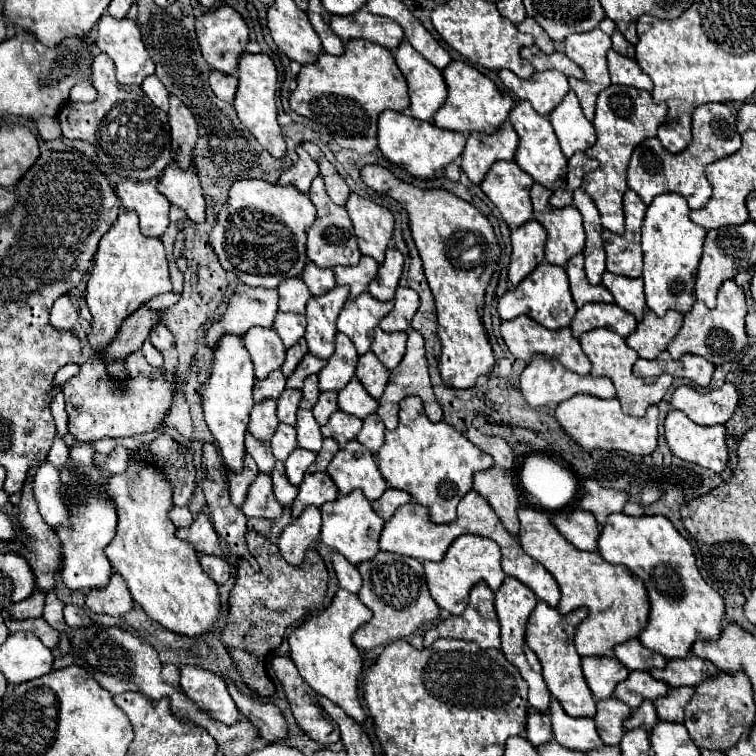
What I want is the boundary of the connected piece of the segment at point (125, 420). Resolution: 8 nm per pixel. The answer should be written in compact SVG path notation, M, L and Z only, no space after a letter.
M89 360L81 364L81 372L63 386L63 392L69 414L69 432L79 442L95 442L99 438L123 438L157 430L175 402L177 382L175 378L169 378L165 368L161 368L155 378L139 376L113 380L109 378L105 364Z

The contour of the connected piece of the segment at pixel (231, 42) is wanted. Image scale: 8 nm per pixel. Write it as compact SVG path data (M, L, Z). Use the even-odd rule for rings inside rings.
M221 6L215 12L207 12L199 16L195 22L195 32L197 32L201 54L209 62L209 66L225 74L235 74L239 68L239 58L245 54L245 46L249 42L249 28L241 18L241 14L231 6Z

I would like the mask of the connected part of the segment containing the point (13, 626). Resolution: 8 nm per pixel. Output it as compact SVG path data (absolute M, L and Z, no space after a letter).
M25 618L25 620L7 620L5 622L9 632L33 632L47 648L55 648L57 640L59 640L59 632L53 630L43 618Z

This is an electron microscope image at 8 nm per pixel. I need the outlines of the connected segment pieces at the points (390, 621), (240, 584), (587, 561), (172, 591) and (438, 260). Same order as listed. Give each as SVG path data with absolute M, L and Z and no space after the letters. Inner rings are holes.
M379 552L373 560L363 562L357 568L363 578L359 600L369 610L373 610L373 618L353 634L353 644L359 650L369 650L379 644L391 644L395 640L407 638L421 624L431 622L439 616L439 606L429 594L423 564L419 560L409 556L397 556L391 552Z
M247 532L247 548L259 562L261 570L253 572L247 562L239 562L239 576L235 588L231 590L231 624L227 626L227 630L223 630L223 642L229 646L229 652L247 686L259 696L271 696L275 694L275 684L267 676L267 662L263 658L281 646L287 626L323 606L329 572L321 556L309 558L305 566L291 566L279 554L277 544L269 542L257 532ZM249 624L253 624L253 628L247 630Z
M521 508L521 534L519 542L523 550L543 564L553 578L557 580L559 588L563 590L561 602L557 606L559 614L569 614L585 606L589 610L589 618L583 620L575 632L575 648L581 658L587 656L611 656L613 648L621 642L637 638L641 630L649 622L649 596L643 586L643 580L631 574L625 566L615 566L607 562L597 552L583 552L571 546L559 530L553 526L549 516L543 510L535 508Z
M135 454L125 474L117 474L105 482L105 492L113 498L119 516L117 534L105 548L105 554L115 572L125 578L133 600L147 616L171 632L191 638L207 634L221 616L219 586L201 568L193 546L175 536L177 528L167 516L173 506L169 482Z
M365 166L361 170L361 180L373 190L389 194L407 210L411 234L437 306L437 332L443 344L439 358L441 378L451 388L473 388L477 378L489 374L495 364L491 344L479 316L485 304L487 284L501 254L493 226L475 206L455 194L447 190L423 190L411 186L387 168Z

